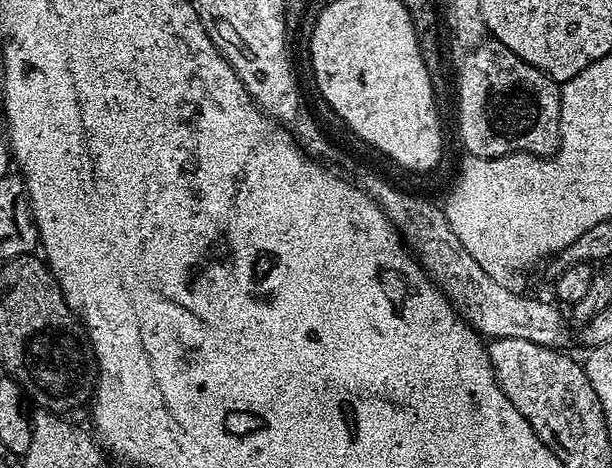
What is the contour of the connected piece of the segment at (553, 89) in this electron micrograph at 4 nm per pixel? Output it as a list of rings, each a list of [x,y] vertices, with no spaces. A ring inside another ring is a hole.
[[[492,39],[482,41],[480,45],[468,50],[464,56],[465,58],[461,61],[461,70],[457,73],[457,125],[461,128],[461,141],[465,144],[466,149],[464,152],[474,157],[502,157],[514,151],[535,157],[548,157],[556,153],[557,144],[561,138],[561,132],[559,131],[559,123],[561,122],[561,90],[558,82],[552,81],[543,71],[531,67],[531,63],[519,59],[519,55],[515,55],[515,51],[503,47],[503,43]]]

